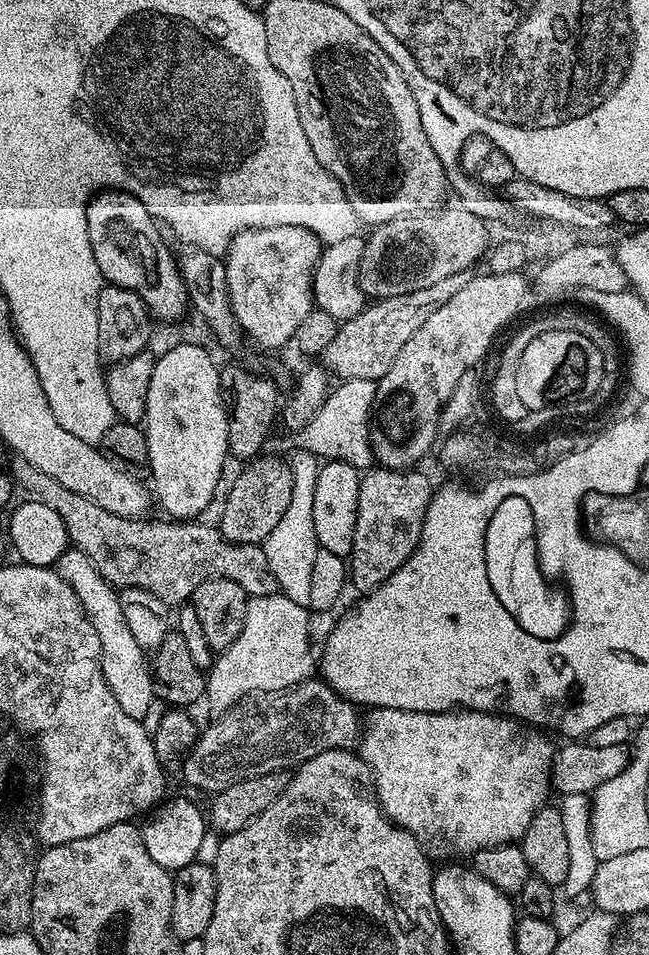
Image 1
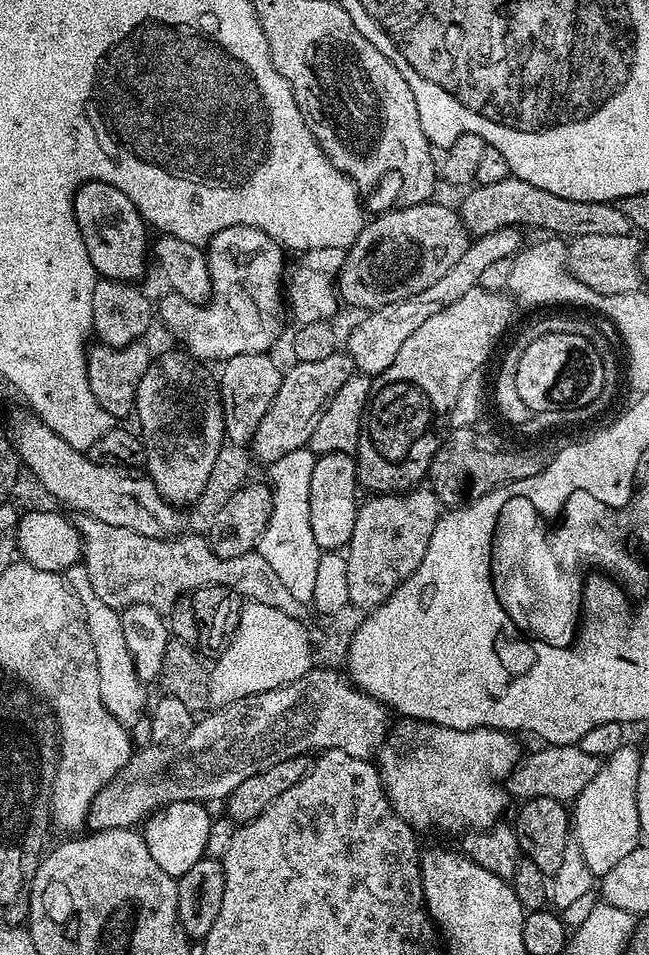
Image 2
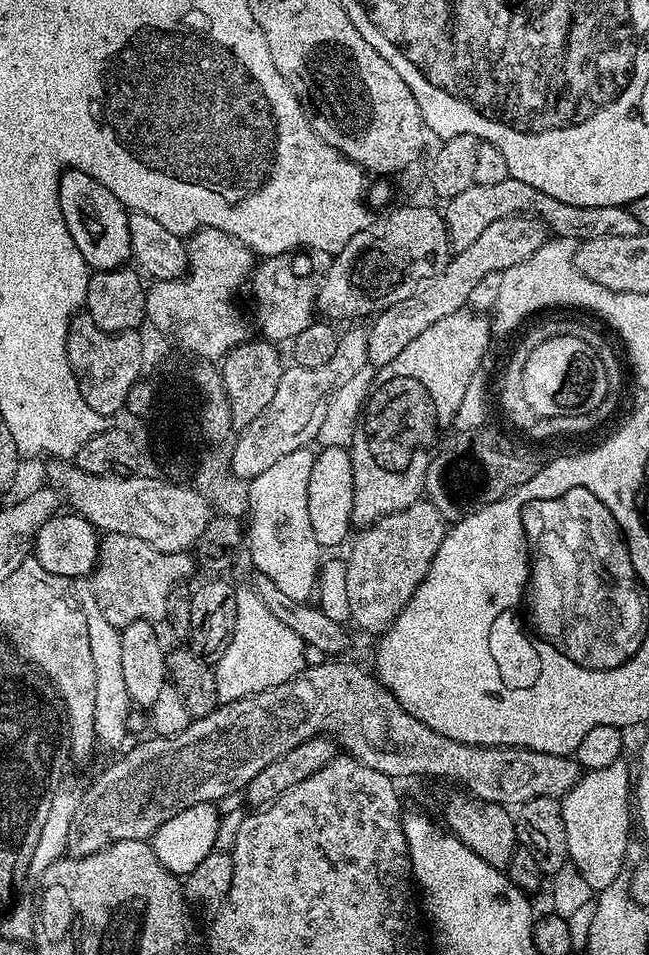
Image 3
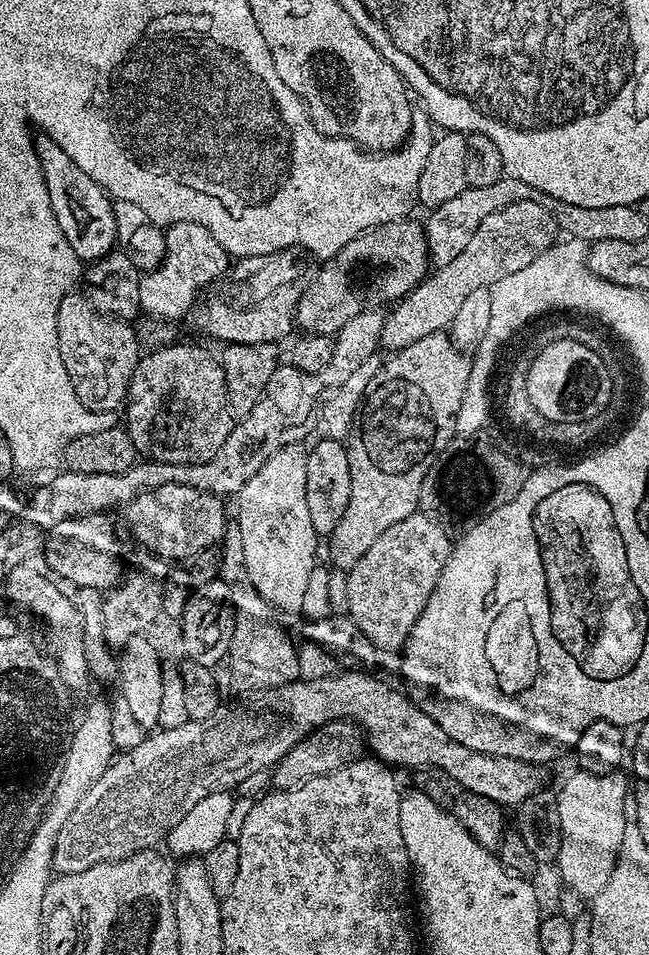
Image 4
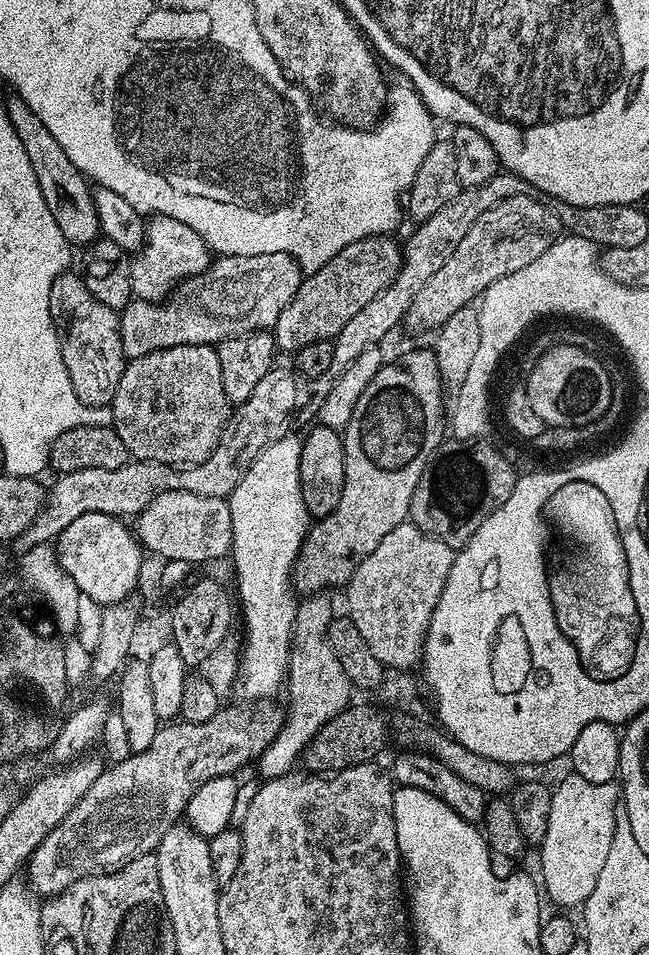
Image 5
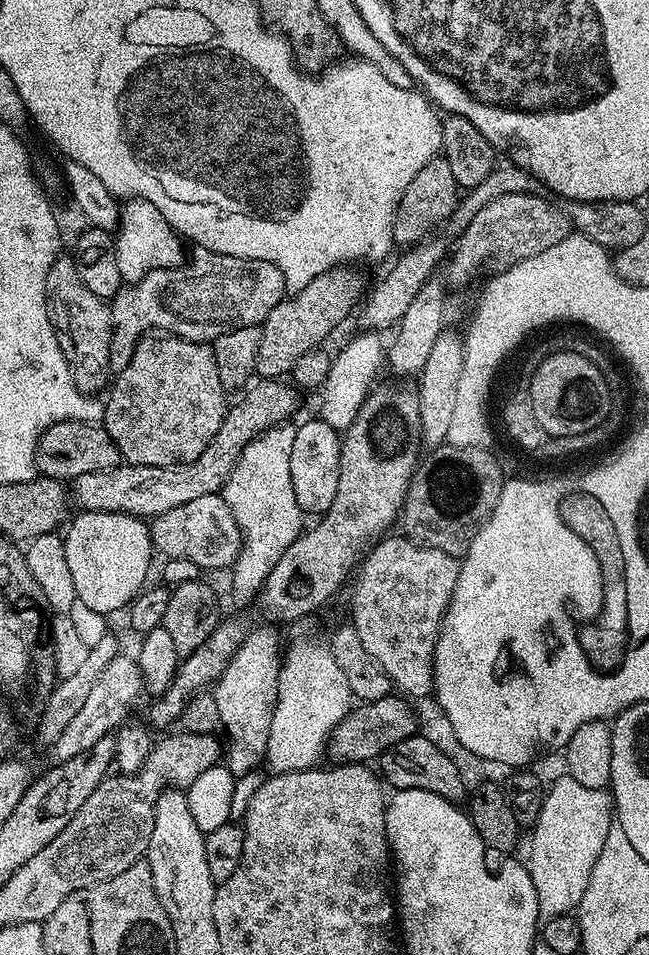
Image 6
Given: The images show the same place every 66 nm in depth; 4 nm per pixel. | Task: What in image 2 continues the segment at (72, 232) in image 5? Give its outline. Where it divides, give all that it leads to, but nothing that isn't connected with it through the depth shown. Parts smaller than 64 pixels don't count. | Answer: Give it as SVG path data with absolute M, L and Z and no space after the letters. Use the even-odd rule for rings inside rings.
M87 180L76 191L72 219L78 222L82 242L86 242L86 254L90 254L96 273L105 280L136 282L141 279L139 276L143 274L148 260L150 264L149 229L141 212L130 198L126 198L126 194L122 194L122 190L101 180Z

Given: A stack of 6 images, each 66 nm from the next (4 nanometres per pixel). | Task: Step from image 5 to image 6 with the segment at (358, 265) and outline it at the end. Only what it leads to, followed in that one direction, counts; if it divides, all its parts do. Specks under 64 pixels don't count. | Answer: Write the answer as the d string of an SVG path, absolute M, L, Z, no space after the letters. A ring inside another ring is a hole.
M341 266L323 272L305 288L299 289L296 296L281 300L274 310L259 325L262 330L262 343L258 346L256 376L265 380L284 378L291 373L292 363L306 350L314 350L325 343L324 339L347 318L360 296L360 280L351 272L351 267Z

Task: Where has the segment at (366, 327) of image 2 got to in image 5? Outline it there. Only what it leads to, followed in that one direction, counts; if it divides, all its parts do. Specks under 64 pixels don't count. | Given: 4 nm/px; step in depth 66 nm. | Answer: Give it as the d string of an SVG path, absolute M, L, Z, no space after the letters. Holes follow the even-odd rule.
M515 196L498 202L498 206L490 206L490 210L486 210L486 214L470 226L458 250L450 254L438 274L434 274L434 278L418 290L418 298L414 298L408 307L406 324L412 328L440 329L450 314L458 314L458 310L469 307L483 296L488 287L498 282L498 278L506 278L514 274L514 270L522 270L522 266L546 254L546 250L550 250L552 243L561 235L560 220L544 200L536 200L533 196Z

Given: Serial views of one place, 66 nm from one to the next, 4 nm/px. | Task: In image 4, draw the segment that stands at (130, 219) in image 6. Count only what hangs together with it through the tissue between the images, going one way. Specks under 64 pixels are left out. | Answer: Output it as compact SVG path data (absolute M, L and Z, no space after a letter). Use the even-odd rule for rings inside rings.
M178 222L167 225L164 233L164 261L157 268L145 271L140 278L140 310L145 317L165 322L177 322L193 311L198 293L216 283L230 267L225 248L198 222Z

